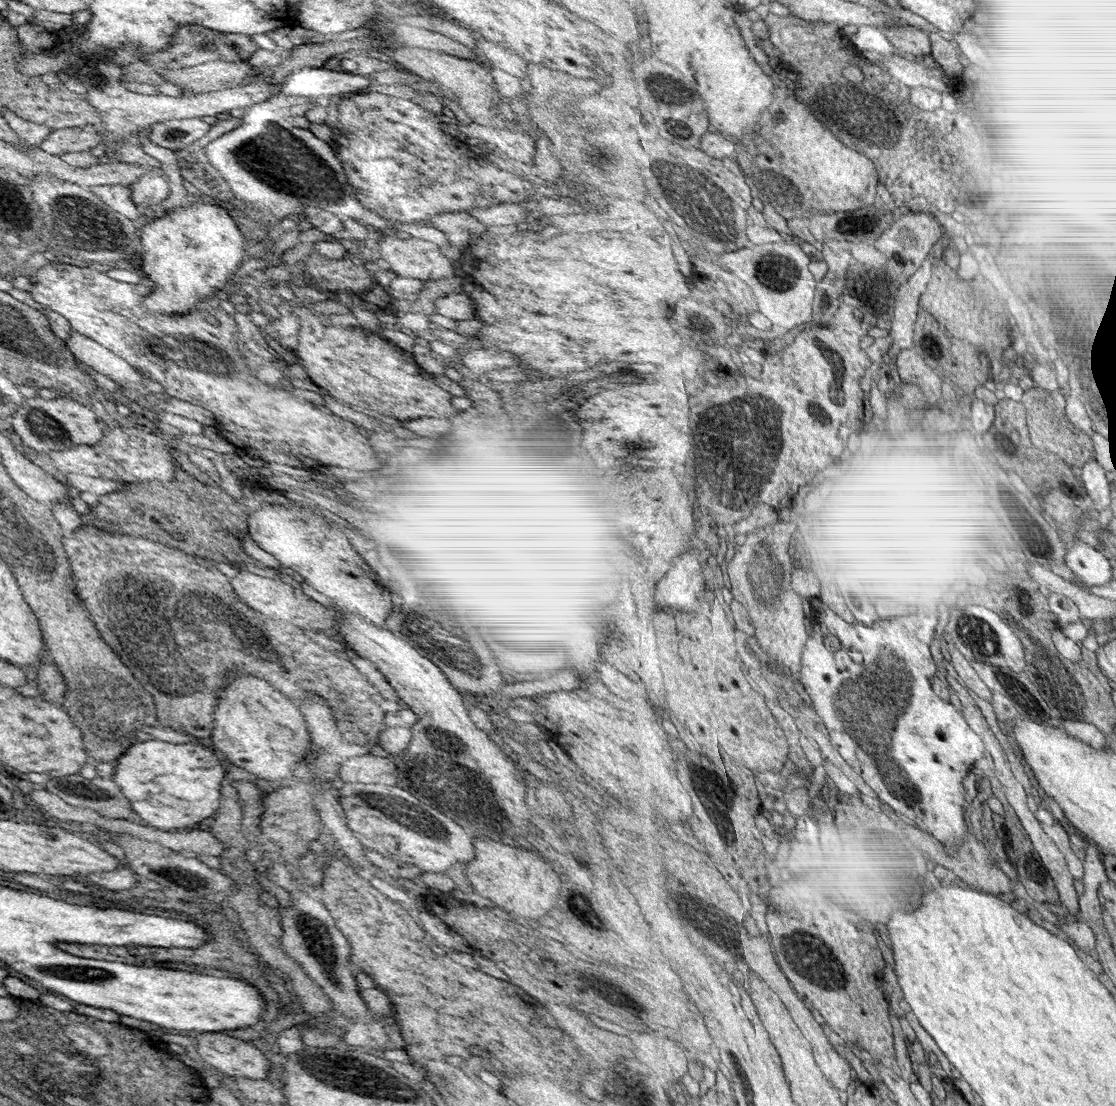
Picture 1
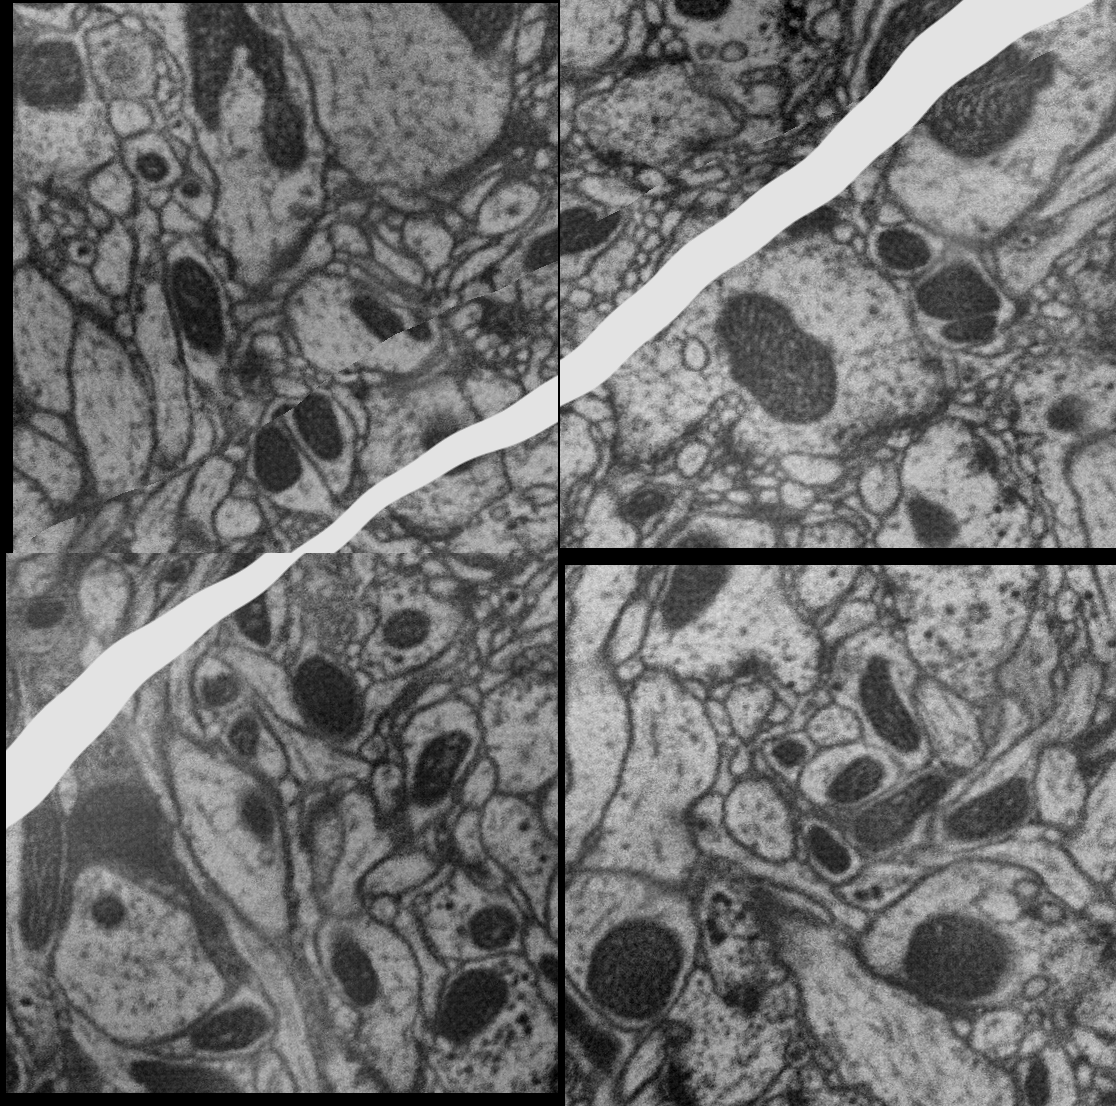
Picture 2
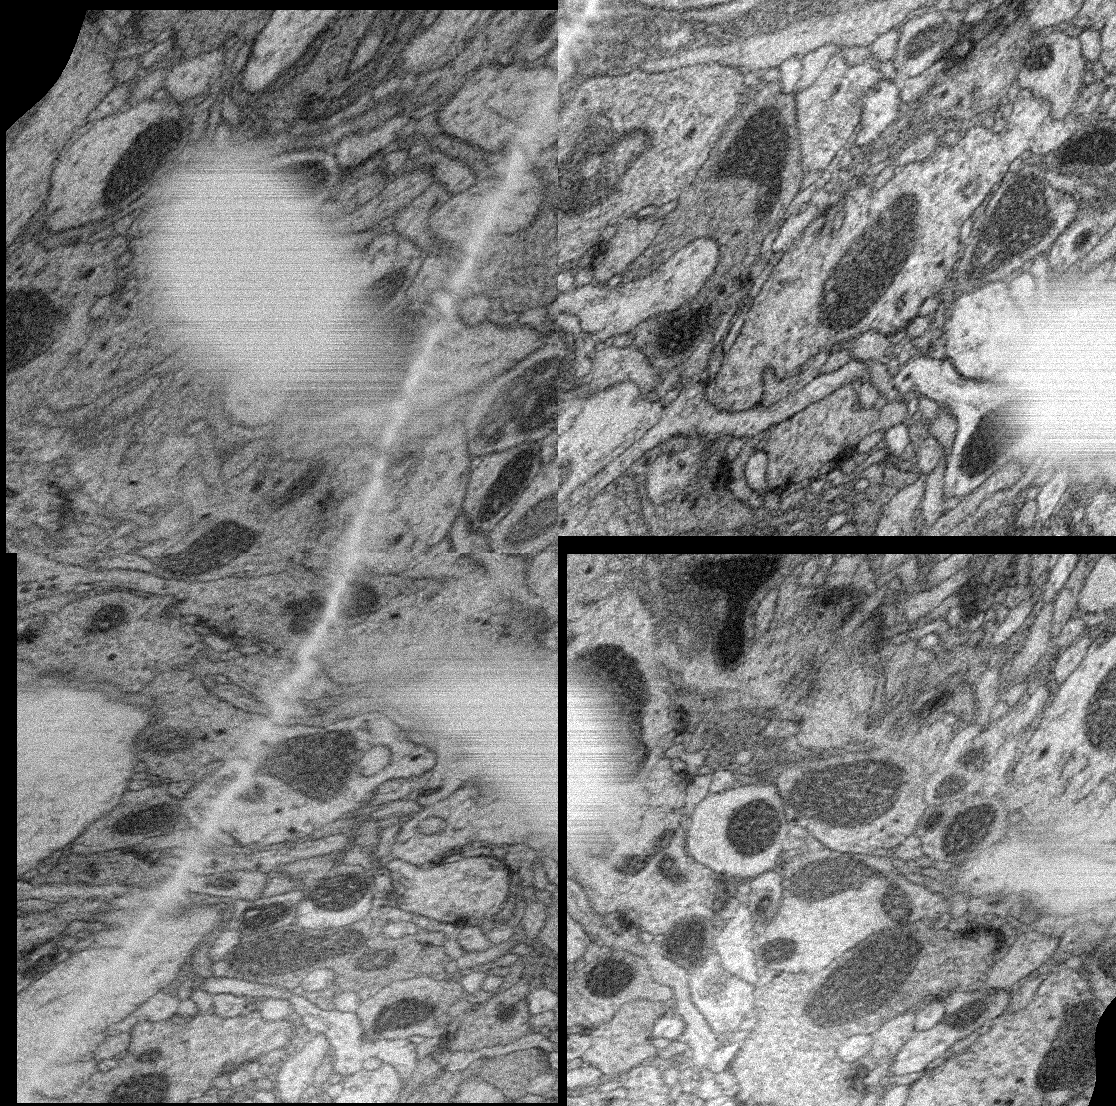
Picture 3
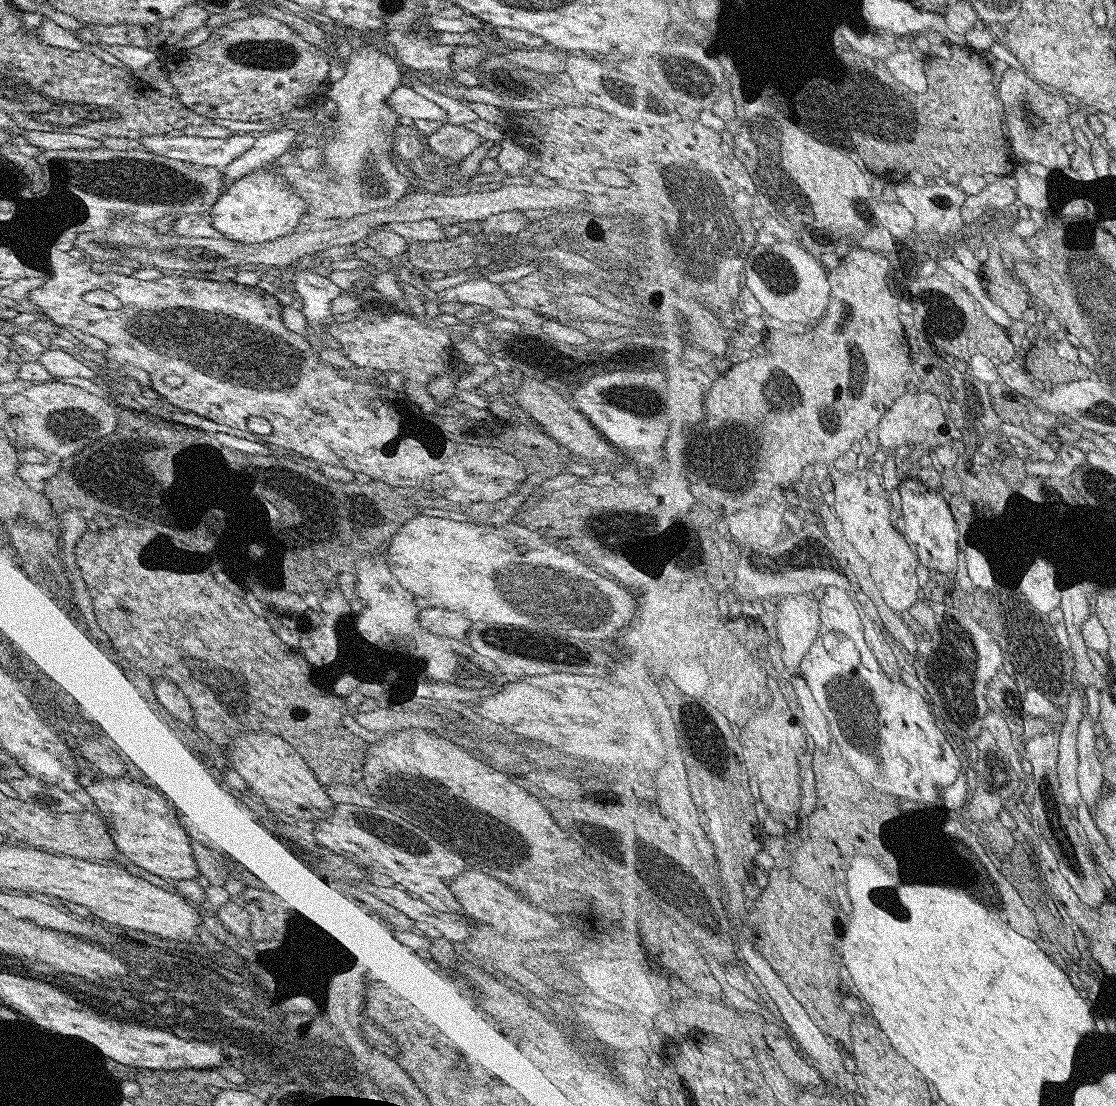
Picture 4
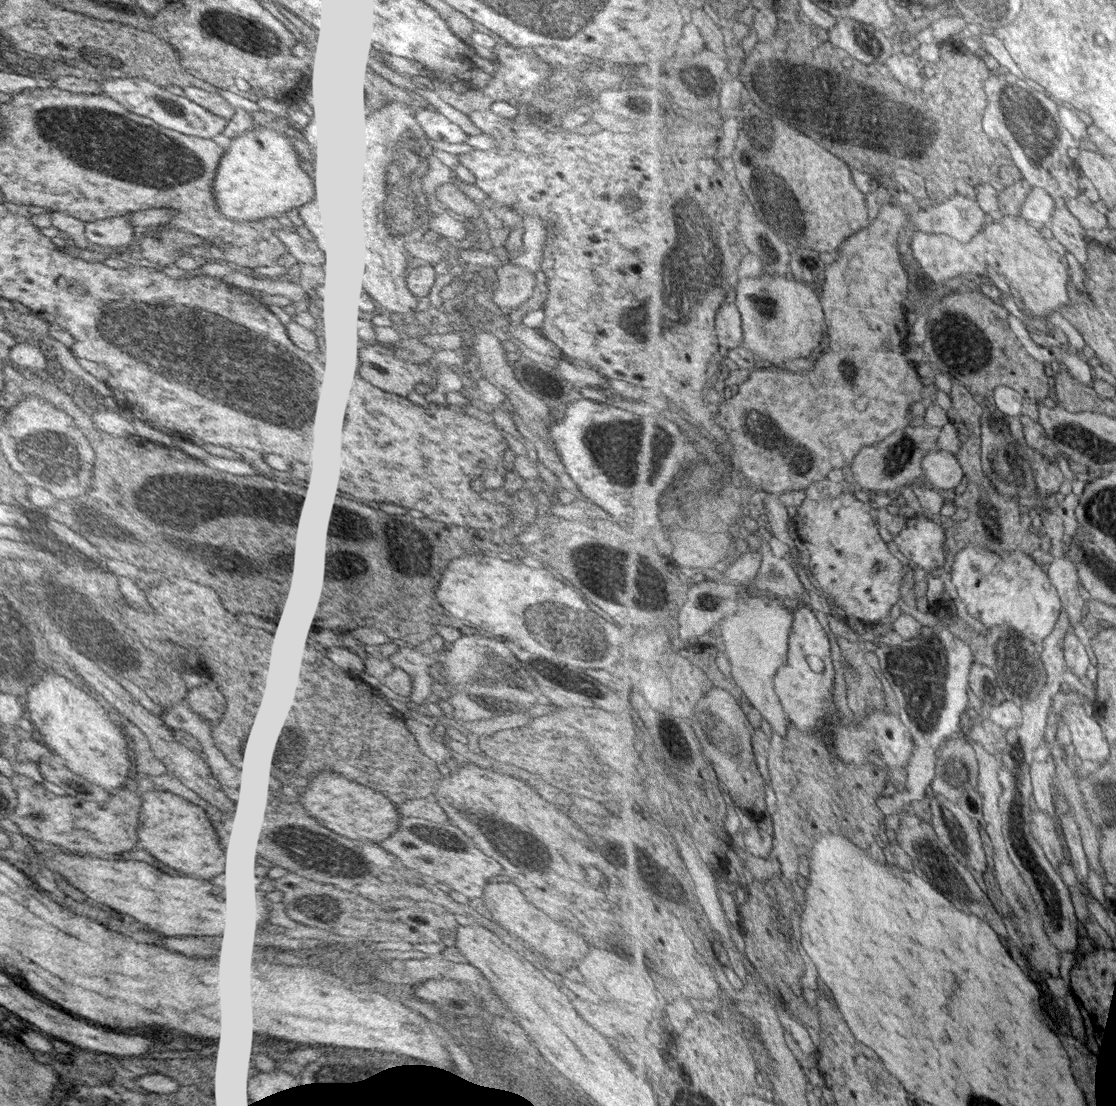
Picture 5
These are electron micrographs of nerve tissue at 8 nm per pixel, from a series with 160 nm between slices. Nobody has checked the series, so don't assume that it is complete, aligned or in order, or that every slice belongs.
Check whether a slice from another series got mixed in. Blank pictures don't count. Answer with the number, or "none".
2

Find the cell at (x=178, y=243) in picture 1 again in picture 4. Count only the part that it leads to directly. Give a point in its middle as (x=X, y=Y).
(x=254, y=209)

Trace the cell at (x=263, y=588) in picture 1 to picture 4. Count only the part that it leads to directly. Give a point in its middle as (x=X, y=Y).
(x=279, y=601)

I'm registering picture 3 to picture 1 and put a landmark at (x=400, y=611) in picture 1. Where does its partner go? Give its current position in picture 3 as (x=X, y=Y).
(x=583, y=334)

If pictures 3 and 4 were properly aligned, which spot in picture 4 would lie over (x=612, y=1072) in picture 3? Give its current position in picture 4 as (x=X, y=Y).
(x=1027, y=287)

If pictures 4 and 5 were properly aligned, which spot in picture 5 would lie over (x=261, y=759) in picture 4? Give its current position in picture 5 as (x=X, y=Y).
(x=305, y=775)

